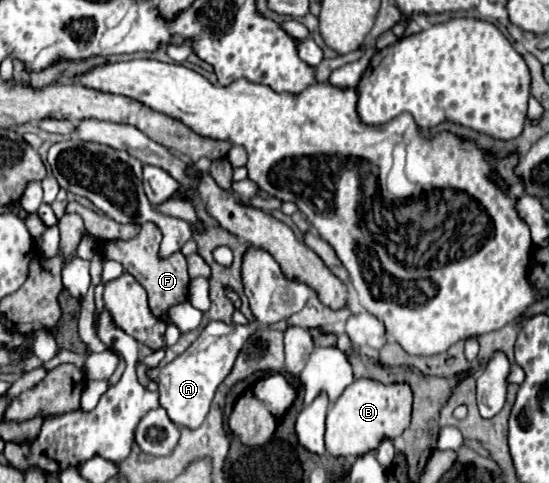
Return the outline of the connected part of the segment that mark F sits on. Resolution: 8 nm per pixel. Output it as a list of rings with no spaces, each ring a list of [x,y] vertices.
[[[144,223],[140,227],[140,233],[136,237],[132,237],[128,241],[120,241],[120,239],[118,241],[108,241],[108,243],[104,243],[100,247],[100,253],[102,253],[104,259],[116,259],[116,261],[120,261],[124,265],[124,271],[132,273],[140,281],[140,285],[148,293],[148,303],[150,303],[152,313],[158,319],[166,321],[168,319],[166,313],[172,307],[188,301],[190,277],[188,277],[188,261],[186,261],[186,257],[180,251],[176,251],[170,257],[162,259],[160,257],[160,243],[162,243],[160,229],[154,223]]]

